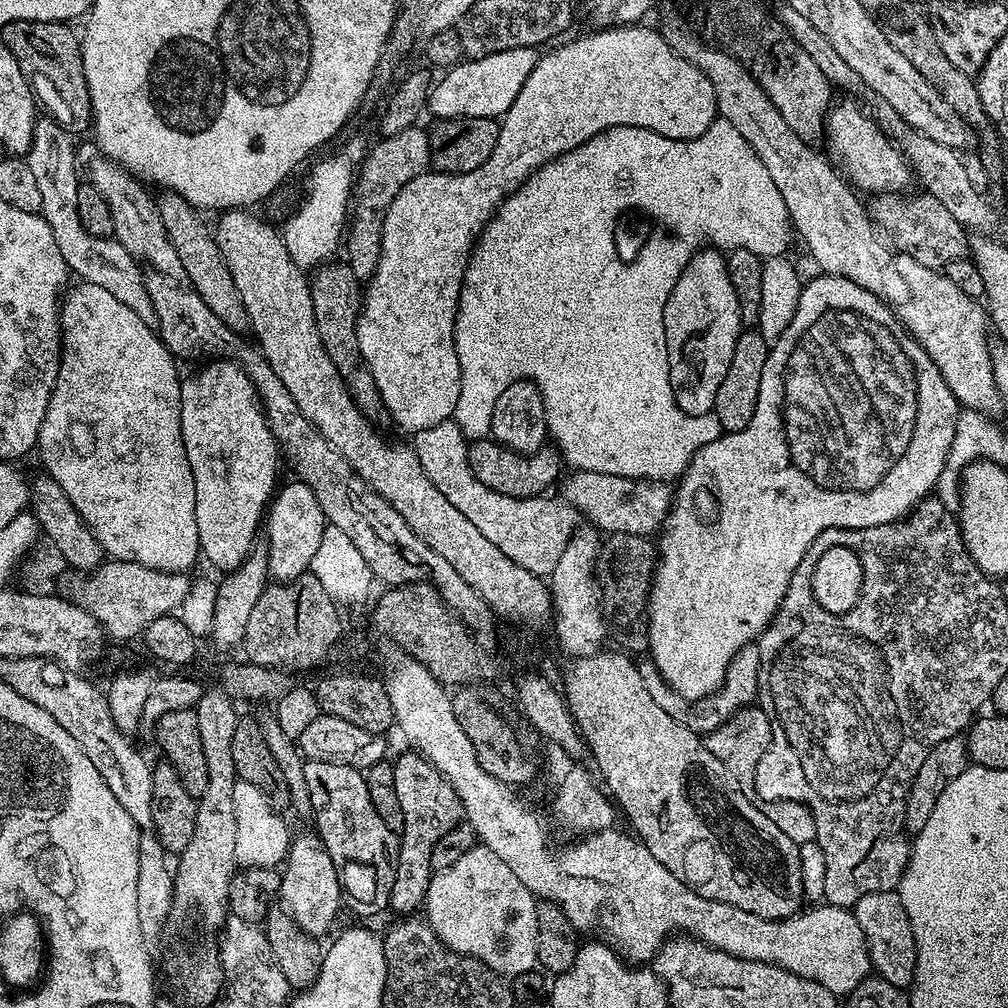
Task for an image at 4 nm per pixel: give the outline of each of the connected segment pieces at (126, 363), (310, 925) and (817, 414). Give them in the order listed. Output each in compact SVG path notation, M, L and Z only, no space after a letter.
M83 282L73 283L63 293L60 306L60 369L56 371L56 381L46 406L46 418L42 418L38 453L44 463L43 471L66 490L66 498L74 502L74 510L86 522L86 526L94 534L94 538L113 560L125 560L141 564L163 572L187 573L188 567L201 555L198 542L198 524L194 522L194 474L190 474L190 466L186 458L186 450L180 433L180 386L181 377L176 377L176 364L168 347L154 331L153 325L142 322L130 306L118 302L114 294L102 290L102 286L94 286Z
M309 834L300 836L288 845L288 854L280 872L281 882L278 891L279 903L285 912L290 914L292 921L307 936L323 937L322 934L332 924L332 919L342 908L342 893L338 874L330 854L320 843L319 836Z
M816 274L816 277L814 277L809 284L807 281L807 283L801 287L794 318L786 326L786 330L782 330L780 337L771 341L768 357L762 366L760 397L756 403L754 418L742 430L722 434L714 442L703 444L703 446L696 451L694 458L688 463L688 469L686 469L683 476L679 477L678 485L680 484L680 489L678 487L675 489L672 497L672 509L668 511L668 517L664 519L662 531L659 533L656 572L652 575L652 590L648 594L648 652L650 653L650 663L660 671L666 683L670 685L675 692L682 694L688 700L697 700L698 698L708 696L712 692L718 691L726 678L726 670L730 666L732 659L735 658L745 646L753 643L753 641L761 636L770 621L772 621L776 611L780 609L780 604L784 600L790 578L794 574L794 570L798 570L798 562L802 562L806 550L810 550L814 538L818 538L818 534L822 534L822 530L826 530L827 528L869 528L870 526L895 524L901 518L907 516L909 512L913 511L916 503L918 503L919 500L925 499L925 497L935 489L936 485L941 483L943 464L947 460L947 455L950 454L951 443L954 442L954 432L955 428L958 426L961 411L962 405L956 401L956 395L950 390L950 386L946 386L946 382L942 378L938 366L930 358L930 354L926 354L926 350L922 350L920 343L912 337L912 333L906 331L904 323L888 309L888 305L885 304L884 301L880 300L874 294L870 294L870 290L862 290L862 286L858 286L858 282L850 282L850 278Z

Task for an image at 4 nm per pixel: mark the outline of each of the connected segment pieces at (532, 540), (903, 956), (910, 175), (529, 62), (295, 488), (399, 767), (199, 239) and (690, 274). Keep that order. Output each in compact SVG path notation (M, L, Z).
M455 419L438 422L438 426L430 426L414 436L418 462L422 470L426 470L426 478L438 486L441 494L446 494L446 502L451 502L488 541L494 542L510 562L518 562L518 566L535 576L551 577L558 558L562 558L562 550L566 550L577 530L582 518L580 513L563 498L551 500L548 494L510 497L482 486L482 482L474 478L474 470L470 470L468 446L469 441L465 440Z
M895 891L866 894L858 898L854 911L858 918L858 926L862 926L862 934L868 943L868 953L875 975L881 976L894 986L907 989L916 969L916 943L910 918L902 906L899 895Z
M844 98L841 104L836 102L831 105L826 117L826 144L832 147L833 154L840 159L839 167L843 175L861 193L862 191L872 192L871 194L903 193L907 189L904 187L914 180L914 173L904 159L903 152L892 137L880 129L871 115L863 107L860 109L852 100L855 99Z
M515 48L502 50L498 54L486 54L482 58L465 59L443 73L441 80L433 83L428 94L429 113L433 112L440 120L458 120L465 116L470 118L500 118L510 110L522 82L534 70L538 59L535 48Z
M293 479L279 489L271 497L266 509L266 532L268 528L268 575L273 581L283 582L298 578L309 571L314 554L321 545L326 521L322 506L318 506L318 498L314 498L314 490L301 480Z
M415 750L407 751L402 753L397 760L391 761L394 770L394 791L398 794L398 803L402 806L402 830L398 833L400 849L396 859L396 877L388 899L388 908L391 911L400 912L396 914L416 914L425 907L424 899L434 875L430 862L434 842L438 842L438 838L442 838L446 830L454 830L454 826L458 826L464 820L464 807L452 783L425 756L421 756Z
M164 190L159 195L155 197L155 201L162 218L162 226L166 226L166 234L174 250L178 250L178 259L182 261L182 270L192 291L200 295L202 302L206 302L206 306L210 306L214 314L218 314L218 318L228 329L241 334L247 333L249 327L246 306L242 306L238 286L234 286L234 278L230 278L230 270L226 270L226 262L218 250L216 237L200 217L203 215L176 192Z
M711 246L696 252L682 270L664 311L664 329L666 330L666 350L670 362L670 386L679 406L688 416L705 416L716 407L718 386L730 370L734 358L734 346L742 331L742 309L740 299L734 290L732 275L728 272L728 262L723 251Z

